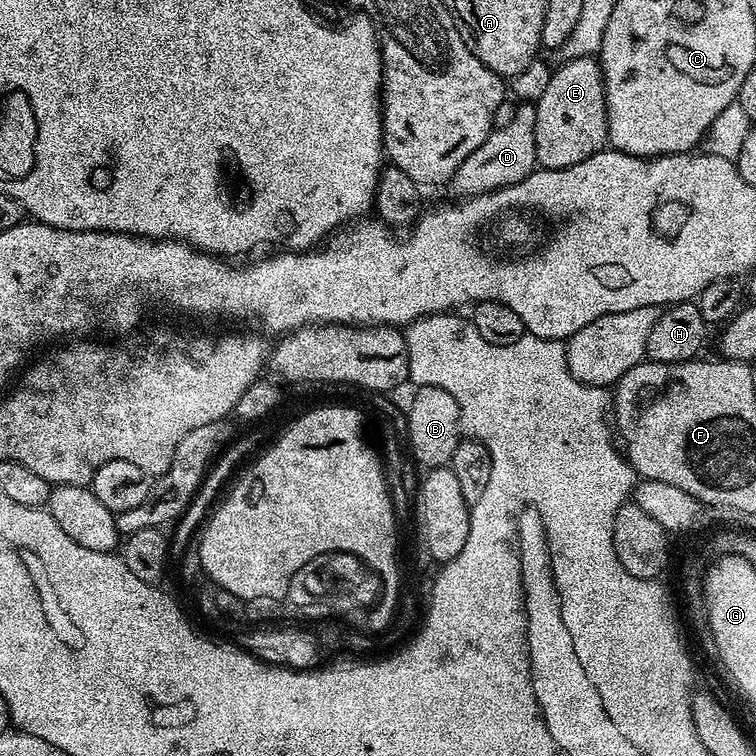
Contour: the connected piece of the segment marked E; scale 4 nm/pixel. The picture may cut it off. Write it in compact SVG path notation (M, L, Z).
M595 55L578 57L573 60L565 60L560 64L561 68L549 78L540 92L540 97L534 100L536 105L536 117L534 118L534 146L536 147L536 163L541 168L565 168L574 166L578 162L586 162L594 154L605 151L608 144L608 111L606 110L606 98L604 97L604 75L600 69L599 59Z

